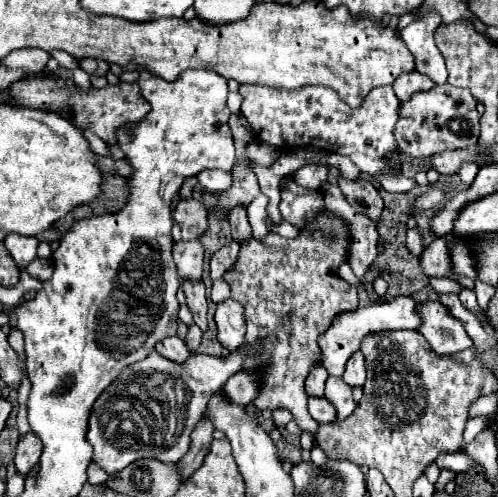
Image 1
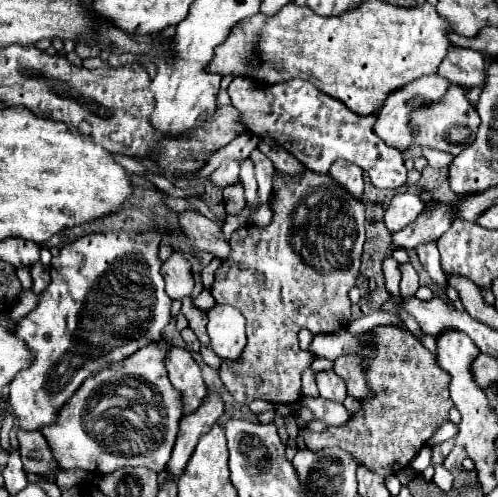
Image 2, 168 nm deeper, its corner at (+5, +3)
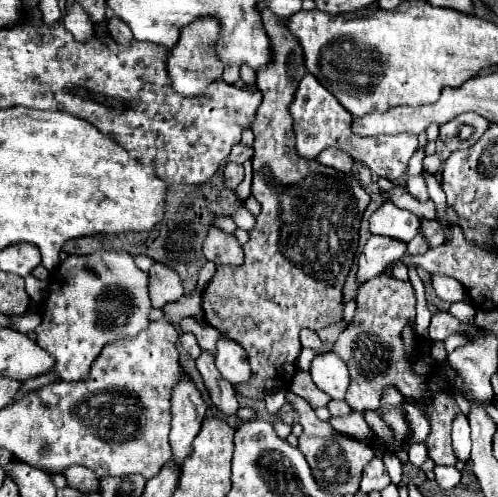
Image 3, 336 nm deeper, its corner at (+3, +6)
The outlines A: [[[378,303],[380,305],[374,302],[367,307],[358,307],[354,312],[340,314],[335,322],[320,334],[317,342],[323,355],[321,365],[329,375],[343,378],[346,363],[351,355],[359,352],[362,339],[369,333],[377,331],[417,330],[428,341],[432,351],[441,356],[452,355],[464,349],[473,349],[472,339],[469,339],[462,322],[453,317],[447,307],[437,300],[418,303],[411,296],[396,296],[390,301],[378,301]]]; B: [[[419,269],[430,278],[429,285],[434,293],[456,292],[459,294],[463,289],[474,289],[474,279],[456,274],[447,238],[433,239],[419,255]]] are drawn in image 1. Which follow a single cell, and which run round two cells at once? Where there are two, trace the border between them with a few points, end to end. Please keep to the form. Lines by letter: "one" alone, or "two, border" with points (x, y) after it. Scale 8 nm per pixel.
A: two, border (420, 303), (417, 309), (422, 317), (422, 324), (417, 330)
B: two, border (430, 278), (432, 276), (449, 278), (463, 288)

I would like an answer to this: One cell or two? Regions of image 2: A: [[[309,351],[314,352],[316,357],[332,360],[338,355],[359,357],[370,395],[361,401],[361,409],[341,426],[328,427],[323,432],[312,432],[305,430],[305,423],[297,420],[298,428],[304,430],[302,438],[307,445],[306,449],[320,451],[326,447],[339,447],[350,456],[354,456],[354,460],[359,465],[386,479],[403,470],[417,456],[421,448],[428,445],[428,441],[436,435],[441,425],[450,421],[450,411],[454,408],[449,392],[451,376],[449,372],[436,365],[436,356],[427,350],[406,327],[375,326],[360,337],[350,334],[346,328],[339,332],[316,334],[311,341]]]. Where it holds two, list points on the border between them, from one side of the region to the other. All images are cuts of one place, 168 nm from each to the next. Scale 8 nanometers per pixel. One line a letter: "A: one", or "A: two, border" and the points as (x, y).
A: one

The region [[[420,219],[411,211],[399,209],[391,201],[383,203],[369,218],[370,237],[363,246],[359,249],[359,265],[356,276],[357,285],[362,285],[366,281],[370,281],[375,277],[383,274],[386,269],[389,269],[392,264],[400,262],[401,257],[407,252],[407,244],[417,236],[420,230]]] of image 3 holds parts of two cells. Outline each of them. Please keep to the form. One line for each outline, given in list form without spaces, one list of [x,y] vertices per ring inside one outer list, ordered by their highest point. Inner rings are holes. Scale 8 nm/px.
[[[391,201],[383,203],[369,218],[369,232],[408,244],[420,230],[420,219],[411,211],[399,209]]]
[[[371,234],[362,249],[359,249],[357,285],[362,285],[383,274],[392,264],[400,262],[407,252],[407,244],[391,237]]]

